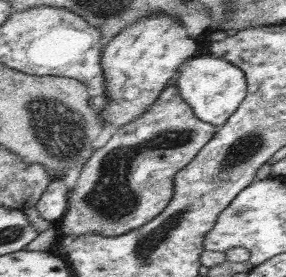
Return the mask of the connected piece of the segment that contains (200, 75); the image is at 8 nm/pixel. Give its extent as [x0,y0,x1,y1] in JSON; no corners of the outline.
[173,54,247,127]

